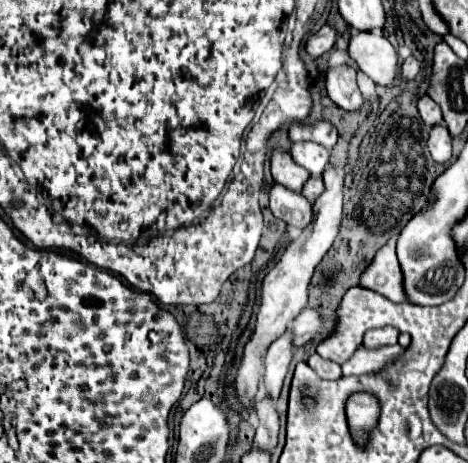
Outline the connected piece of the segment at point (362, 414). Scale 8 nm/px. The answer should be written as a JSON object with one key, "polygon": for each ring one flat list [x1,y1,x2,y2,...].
{"polygon":[[360,391,360,393,352,393,348,397,346,419,348,419,352,437,356,437,356,441,360,445,366,443,366,439,378,425,378,417,380,417,380,403,378,403,376,395,372,395,368,391]]}

